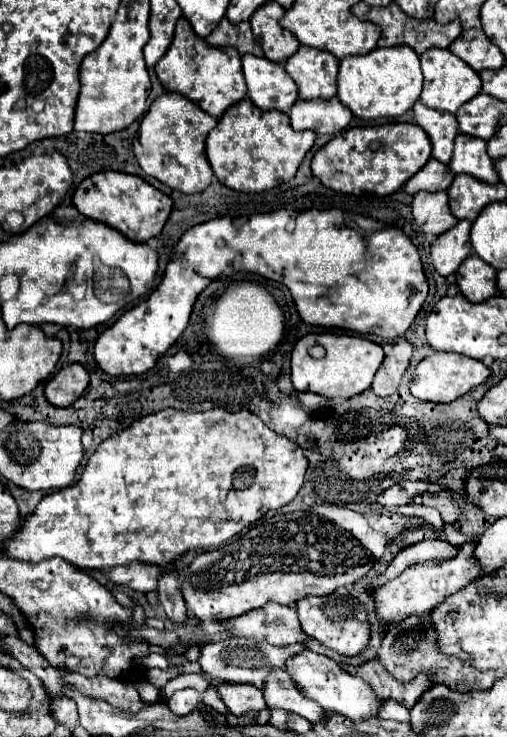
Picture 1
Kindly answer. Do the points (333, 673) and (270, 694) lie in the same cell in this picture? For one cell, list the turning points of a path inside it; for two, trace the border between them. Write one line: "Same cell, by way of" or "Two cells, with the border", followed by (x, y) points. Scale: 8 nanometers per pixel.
Two cells, with the border (286, 669), (295, 681), (295, 684), (298, 684), (299, 688), (302, 688), (311, 700), (316, 700), (319, 704), (322, 704), (326, 711)

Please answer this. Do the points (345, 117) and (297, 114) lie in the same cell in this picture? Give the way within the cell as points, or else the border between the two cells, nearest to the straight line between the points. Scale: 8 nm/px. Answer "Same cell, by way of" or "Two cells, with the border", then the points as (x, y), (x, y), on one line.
Same cell, by way of (338, 116)

